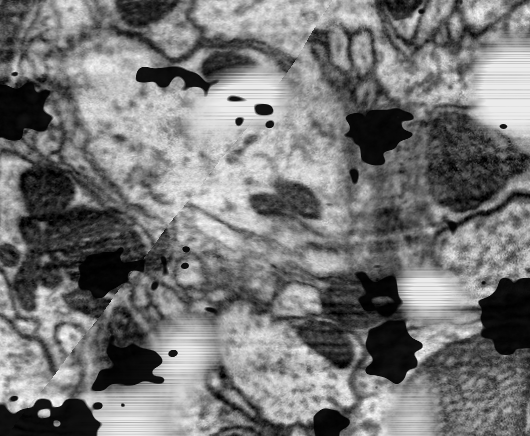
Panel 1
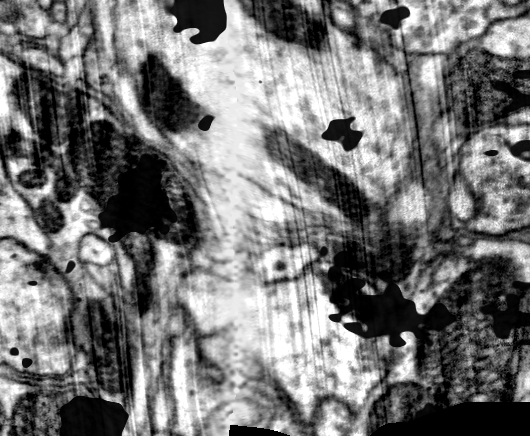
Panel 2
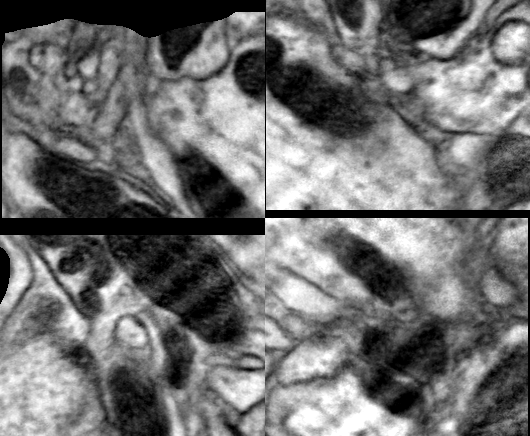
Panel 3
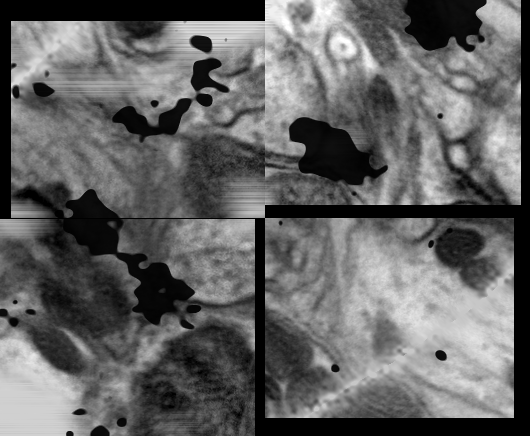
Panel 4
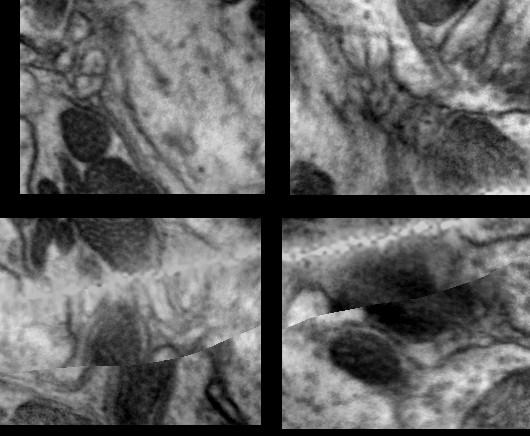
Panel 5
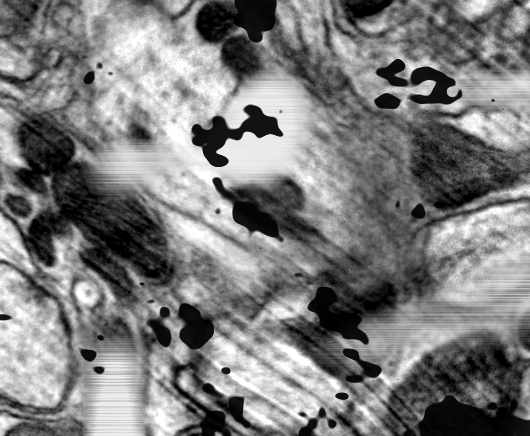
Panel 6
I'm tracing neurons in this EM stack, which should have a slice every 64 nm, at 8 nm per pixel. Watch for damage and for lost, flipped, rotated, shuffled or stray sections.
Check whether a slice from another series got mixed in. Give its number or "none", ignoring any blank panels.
none

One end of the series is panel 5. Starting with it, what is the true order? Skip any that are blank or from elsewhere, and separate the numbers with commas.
5, 1, 6, 4, 2, 3

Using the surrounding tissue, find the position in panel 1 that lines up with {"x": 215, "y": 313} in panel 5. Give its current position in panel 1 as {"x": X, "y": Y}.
{"x": 216, "y": 287}

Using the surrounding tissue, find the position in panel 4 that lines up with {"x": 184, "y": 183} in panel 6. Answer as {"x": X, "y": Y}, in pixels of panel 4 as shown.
{"x": 455, "y": 363}

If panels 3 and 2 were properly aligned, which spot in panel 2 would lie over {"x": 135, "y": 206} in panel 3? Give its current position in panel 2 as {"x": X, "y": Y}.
{"x": 96, "y": 122}

